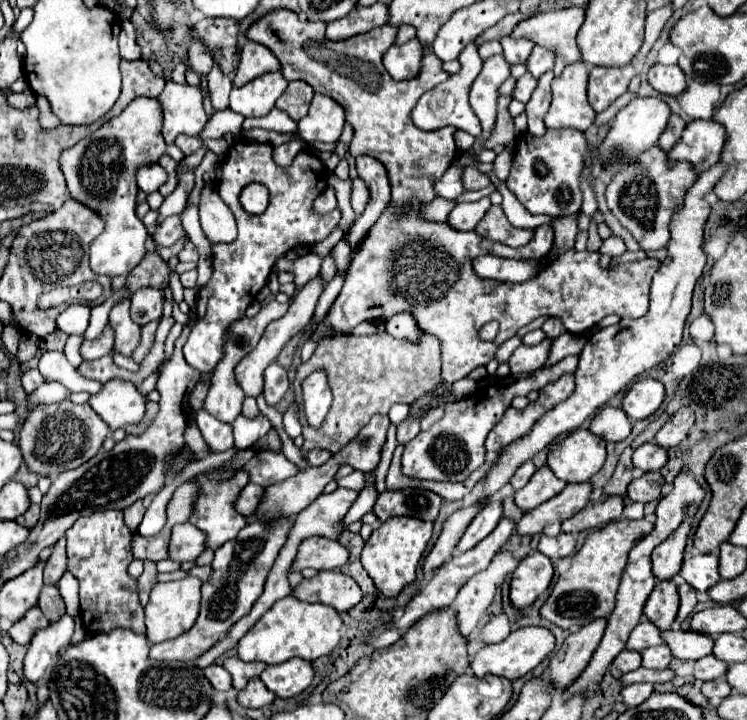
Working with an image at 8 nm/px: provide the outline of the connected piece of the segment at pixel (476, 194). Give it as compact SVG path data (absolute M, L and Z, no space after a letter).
M488 186L488 188L481 189L479 191L466 191L462 196L459 196L455 201L460 202L474 202L480 200L482 197L489 196L494 192L494 186Z

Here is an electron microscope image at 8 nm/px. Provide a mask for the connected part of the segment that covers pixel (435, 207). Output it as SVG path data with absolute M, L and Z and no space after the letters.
M434 198L430 206L424 208L424 214L428 220L436 220L436 222L444 222L448 218L448 214L452 212L452 208L456 206L454 200L444 200L444 198Z

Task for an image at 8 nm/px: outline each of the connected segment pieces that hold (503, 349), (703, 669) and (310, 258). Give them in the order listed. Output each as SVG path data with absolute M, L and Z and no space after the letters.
M518 336L506 340L506 342L498 348L498 352L496 352L496 360L498 360L498 362L508 362L508 358L512 356L512 352L514 352L520 344L522 344L522 340L520 340Z
M704 656L696 662L696 668L694 668L694 678L702 680L702 682L708 682L708 680L716 680L720 676L724 676L728 670L728 664L724 664L722 660L718 660L716 656Z
M308 252L308 254L304 254L304 256L300 256L296 262L288 262L288 260L280 258L280 260L276 262L276 270L290 270L290 272L294 272L294 276L296 276L294 284L296 284L298 288L302 288L308 278L312 278L312 276L318 274L320 264L322 264L322 260L320 260L316 254Z

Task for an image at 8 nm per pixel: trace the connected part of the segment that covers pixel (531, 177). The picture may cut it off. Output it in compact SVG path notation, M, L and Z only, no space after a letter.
M576 128L546 130L544 136L532 136L528 132L520 134L514 142L512 172L506 184L530 214L548 214L554 218L578 214L582 206L580 176L586 156L586 136Z

